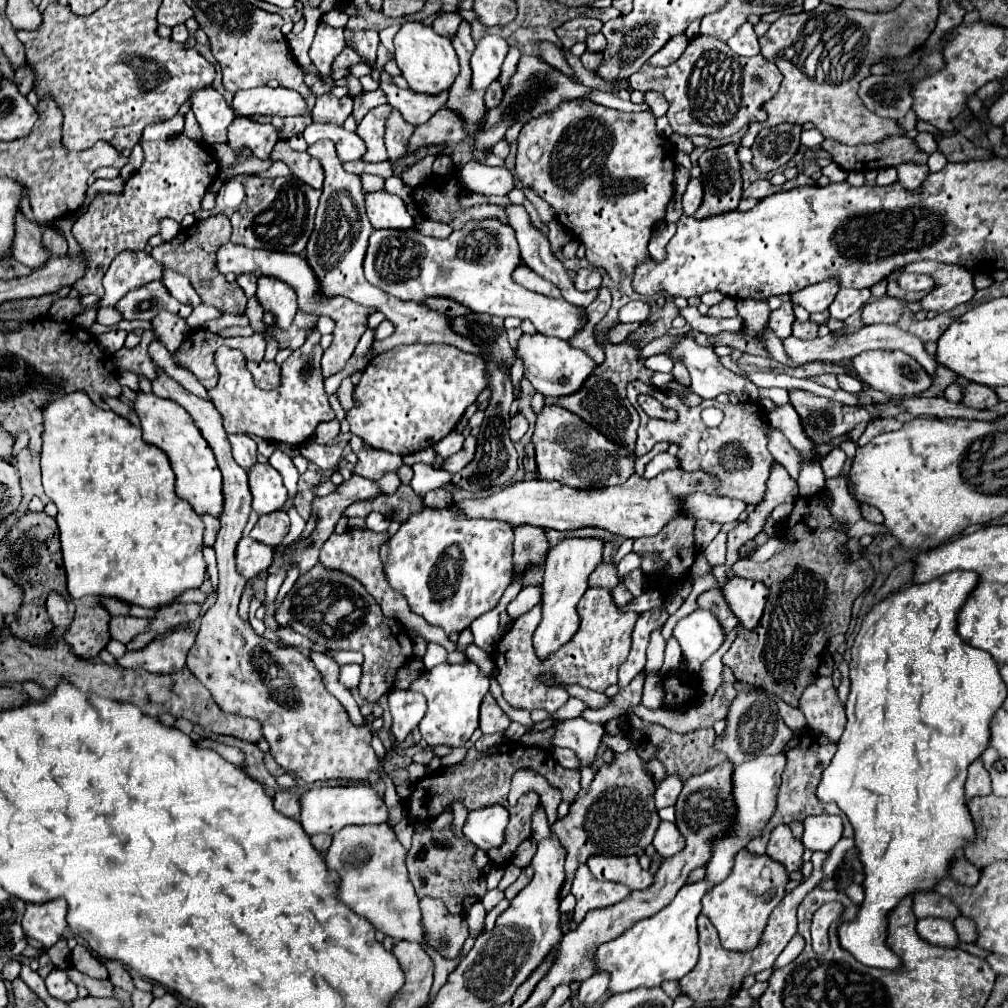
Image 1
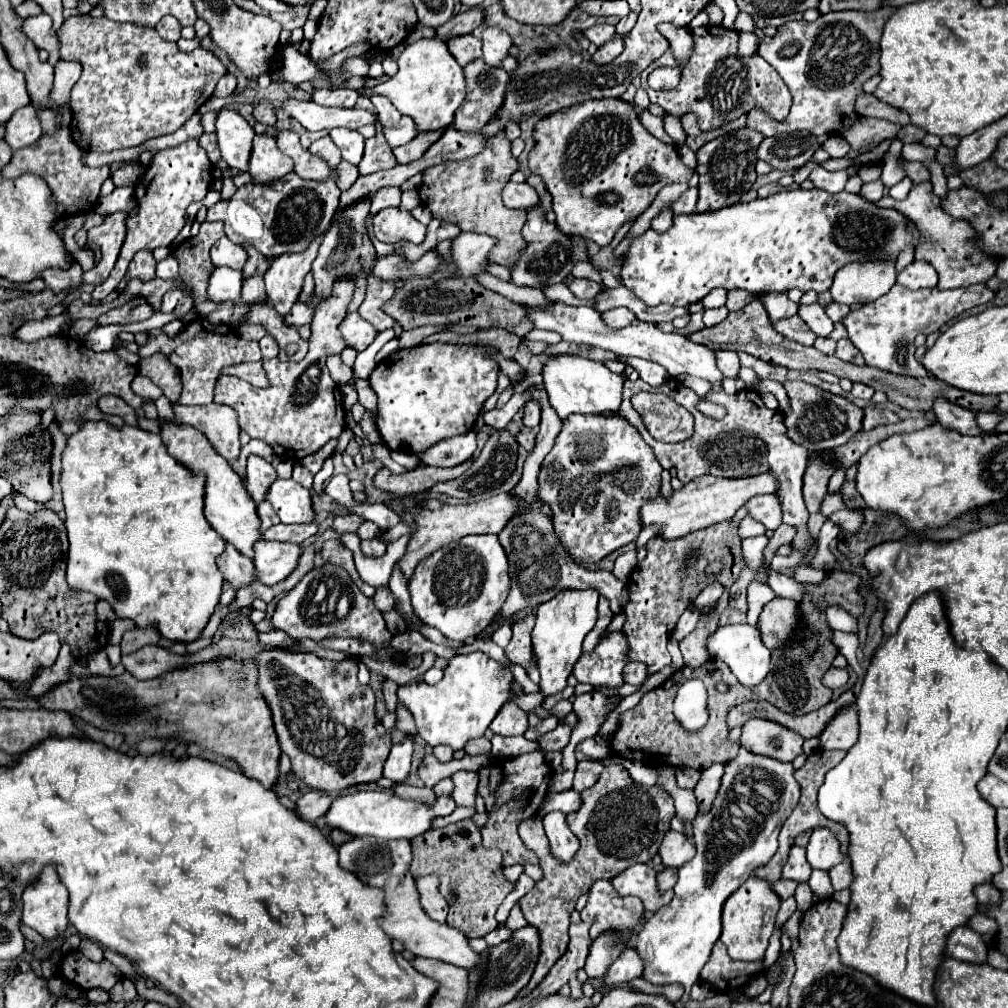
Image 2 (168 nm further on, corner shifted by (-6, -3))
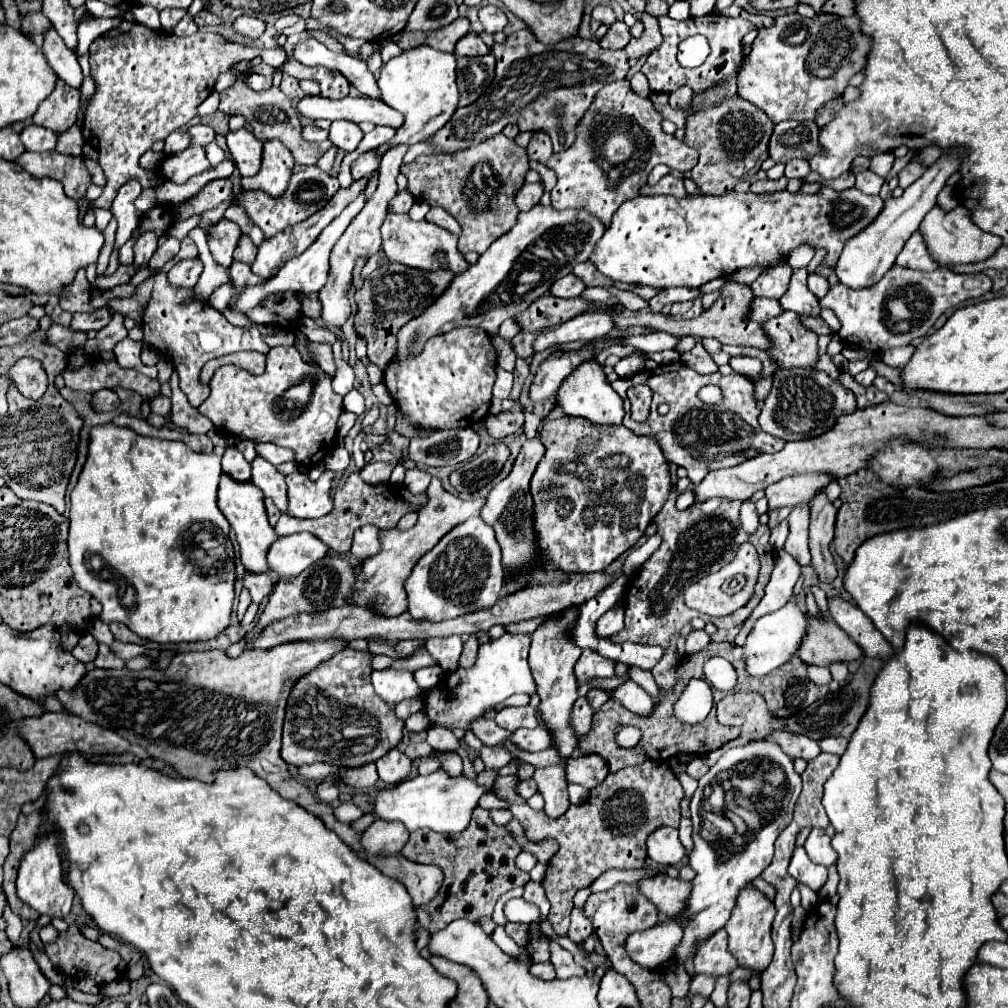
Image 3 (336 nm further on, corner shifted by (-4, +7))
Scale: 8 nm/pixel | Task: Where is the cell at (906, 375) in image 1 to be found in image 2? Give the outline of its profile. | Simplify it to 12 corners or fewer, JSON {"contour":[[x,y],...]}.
{"contour":[[897,283],[843,319],[865,365],[923,377],[915,335],[991,301]]}

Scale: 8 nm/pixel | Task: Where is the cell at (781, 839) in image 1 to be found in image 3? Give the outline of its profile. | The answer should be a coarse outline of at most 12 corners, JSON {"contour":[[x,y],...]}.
{"contour":[[795,847],[789,875],[819,891],[827,867],[813,863],[803,847]]}

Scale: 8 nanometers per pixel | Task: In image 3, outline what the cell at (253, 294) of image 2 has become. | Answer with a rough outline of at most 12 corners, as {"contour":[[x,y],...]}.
{"contour":[[241,235],[235,261],[251,265],[257,247],[247,235]]}

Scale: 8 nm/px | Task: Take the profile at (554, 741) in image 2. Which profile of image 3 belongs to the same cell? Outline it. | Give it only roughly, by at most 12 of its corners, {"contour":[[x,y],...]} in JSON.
{"contour":[[517,729],[509,741],[523,751],[537,753],[551,745],[547,729]]}

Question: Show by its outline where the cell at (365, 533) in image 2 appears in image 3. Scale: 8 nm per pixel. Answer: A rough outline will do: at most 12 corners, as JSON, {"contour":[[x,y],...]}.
{"contour":[[355,471],[319,519],[281,515],[277,535],[313,533],[335,553],[373,523],[393,529],[427,503],[405,485],[371,485]]}

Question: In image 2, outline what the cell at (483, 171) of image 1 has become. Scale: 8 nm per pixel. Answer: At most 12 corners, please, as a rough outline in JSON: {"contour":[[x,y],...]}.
{"contour":[[509,181],[503,203],[511,209],[529,209],[539,203],[533,187]]}

